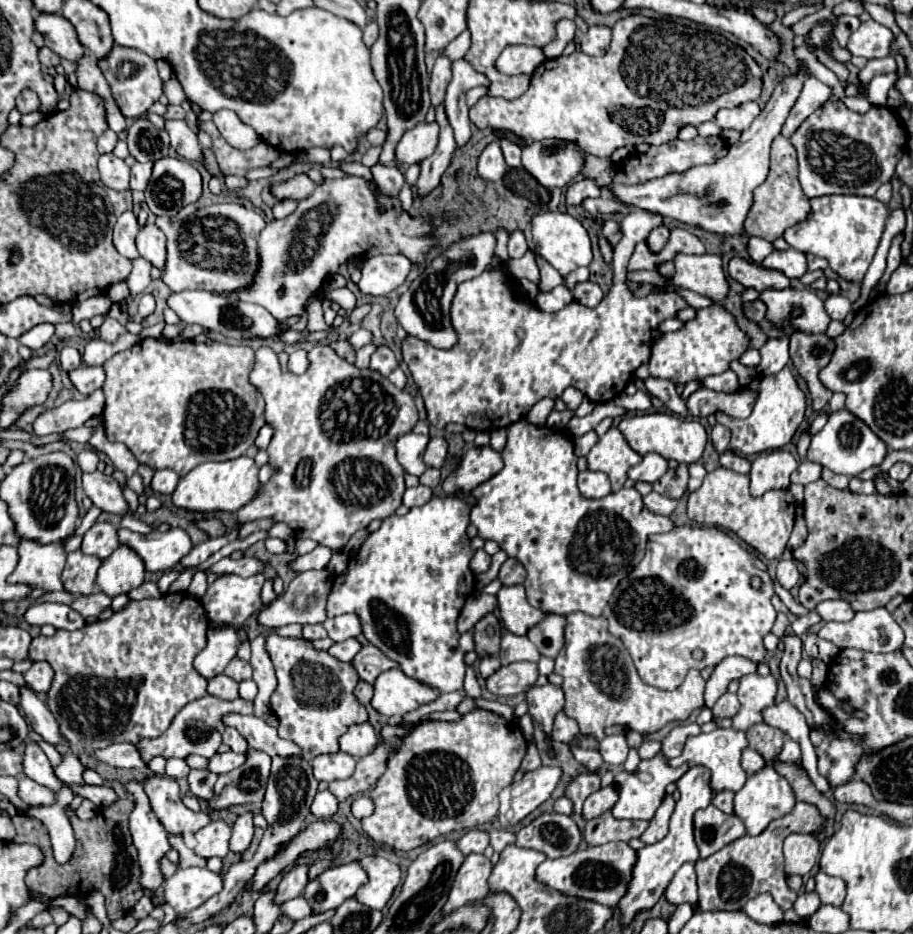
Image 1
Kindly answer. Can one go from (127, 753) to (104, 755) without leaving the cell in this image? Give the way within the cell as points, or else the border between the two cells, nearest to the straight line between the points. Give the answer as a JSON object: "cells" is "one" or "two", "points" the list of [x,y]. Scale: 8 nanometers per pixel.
{"cells":"one","points":[[116,749]]}

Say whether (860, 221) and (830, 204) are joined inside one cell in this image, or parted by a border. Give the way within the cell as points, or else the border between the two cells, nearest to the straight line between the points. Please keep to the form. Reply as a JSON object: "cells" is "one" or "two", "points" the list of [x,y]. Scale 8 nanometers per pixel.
{"cells":"one","points":[[846,213]]}

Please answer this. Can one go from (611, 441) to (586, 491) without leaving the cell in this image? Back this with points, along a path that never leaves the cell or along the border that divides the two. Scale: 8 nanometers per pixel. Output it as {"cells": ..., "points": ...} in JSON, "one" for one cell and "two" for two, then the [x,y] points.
{"cells":"two","points":[[589,468],[591,471],[594,472],[605,473],[605,475],[609,478],[611,484],[611,492]]}

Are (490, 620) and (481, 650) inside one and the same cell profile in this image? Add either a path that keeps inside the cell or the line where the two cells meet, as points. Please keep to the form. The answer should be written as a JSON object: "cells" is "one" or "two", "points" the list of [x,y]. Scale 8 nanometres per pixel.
{"cells":"one","points":[[481,634]]}

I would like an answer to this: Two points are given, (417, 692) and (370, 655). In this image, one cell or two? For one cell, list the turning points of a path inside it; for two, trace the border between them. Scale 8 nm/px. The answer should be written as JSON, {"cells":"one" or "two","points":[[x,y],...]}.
{"cells":"two","points":[[374,683],[377,680],[377,677],[381,676],[381,673],[384,673],[385,671],[390,671],[391,669],[400,668]]}

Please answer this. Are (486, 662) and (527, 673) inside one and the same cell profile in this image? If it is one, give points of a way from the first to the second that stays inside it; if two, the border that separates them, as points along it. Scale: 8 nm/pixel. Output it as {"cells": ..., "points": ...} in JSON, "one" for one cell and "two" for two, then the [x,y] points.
{"cells":"two","points":[[486,680],[487,677],[493,675],[493,673],[495,673],[495,671],[497,671],[497,669],[500,669],[502,666]]}

